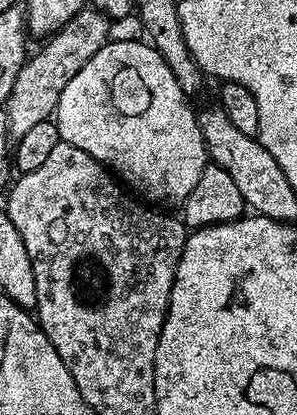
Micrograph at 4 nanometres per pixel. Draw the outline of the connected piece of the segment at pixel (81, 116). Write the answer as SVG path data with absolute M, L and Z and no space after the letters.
M148 41L106 44L103 48L99 48L99 52L95 52L95 56L91 56L91 60L87 60L87 64L83 64L83 68L79 68L79 72L75 72L75 76L71 76L67 88L63 88L63 96L59 96L55 121L59 128L61 141L71 144L75 148L80 148L82 152L87 152L96 162L100 162L106 170L116 175L126 187L134 186L134 188L129 188L136 191L146 203L177 202L177 204L181 204L184 203L187 196L191 196L191 188L195 188L199 176L203 176L203 168L209 162L209 153L205 147L203 132L197 123L198 111L193 110L193 106L189 102L192 101L183 92L183 88L179 88L179 80L175 80L171 68L167 68L163 56L159 56L159 52Z

